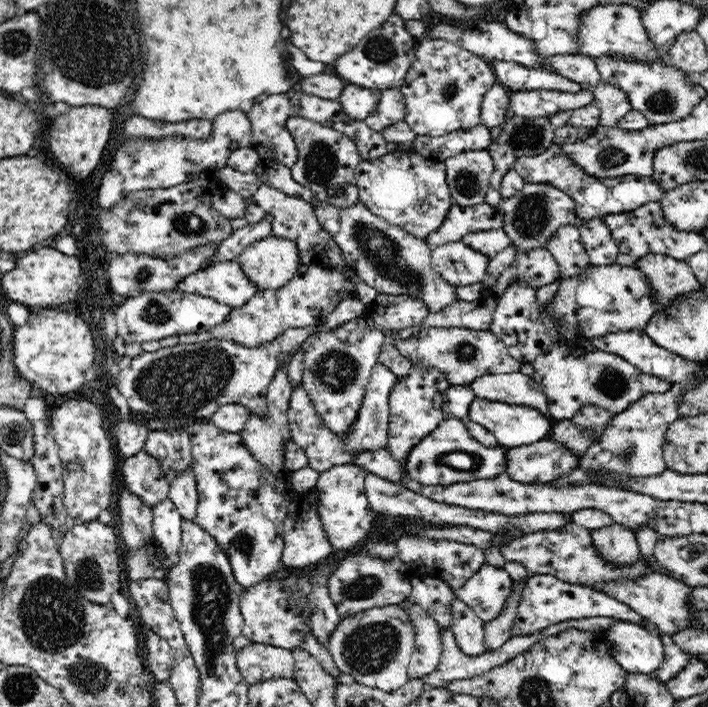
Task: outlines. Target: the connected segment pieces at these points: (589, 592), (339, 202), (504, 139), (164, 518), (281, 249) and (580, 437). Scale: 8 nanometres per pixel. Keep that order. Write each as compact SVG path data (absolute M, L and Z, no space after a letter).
M532 575L523 586L517 618L512 624L513 636L530 636L542 632L551 624L594 616L606 616L615 622L628 621L630 624L648 628L648 624L640 614L602 592L596 592L590 587L566 583L550 575Z
M290 116L286 119L286 129L296 143L297 159L290 168L292 179L308 188L314 194L315 202L324 206L328 203L335 207L353 207L359 200L356 172L362 157L357 145L343 133L322 126L302 116Z
M550 117L506 119L504 126L496 131L493 143L488 148L494 161L494 173L490 178L490 186L485 194L484 202L490 206L499 206L502 202L500 188L502 180L508 170L514 169L514 161L519 156L530 156L543 153L554 144L555 130L550 123Z
M168 497L153 506L153 538L170 559L177 559L179 554L182 520L179 510Z
M266 237L237 257L243 273L259 291L286 286L300 266L300 251L288 237Z
M571 419L555 421L547 437L558 444L563 444L570 452L582 456L592 446L591 430L578 430Z

